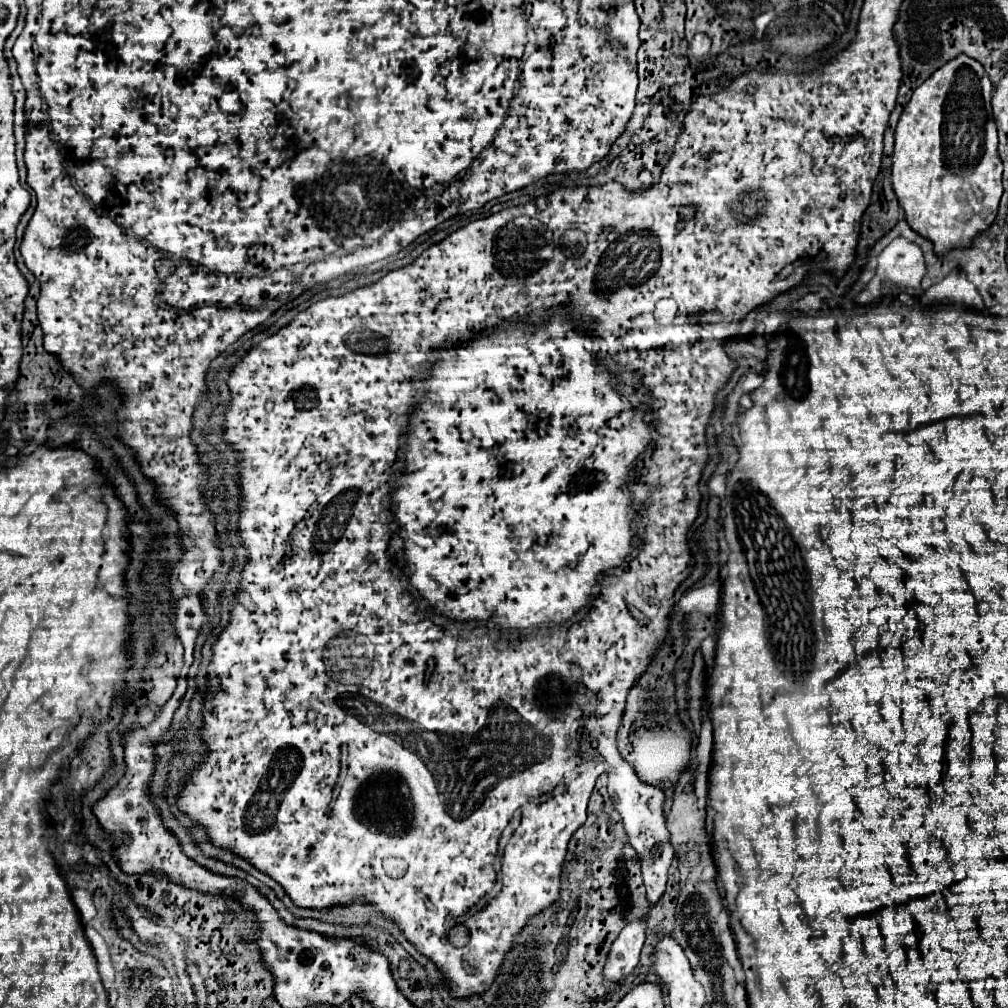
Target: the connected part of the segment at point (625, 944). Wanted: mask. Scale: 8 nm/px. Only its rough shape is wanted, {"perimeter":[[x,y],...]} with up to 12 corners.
{"perimeter":[[646,917],[624,925],[602,979],[620,981],[638,965]]}

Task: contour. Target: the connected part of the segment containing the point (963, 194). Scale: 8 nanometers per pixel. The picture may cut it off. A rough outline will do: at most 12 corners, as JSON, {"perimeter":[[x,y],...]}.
{"perimeter":[[964,53],[912,95],[892,187],[936,255],[1002,197],[992,81]]}

